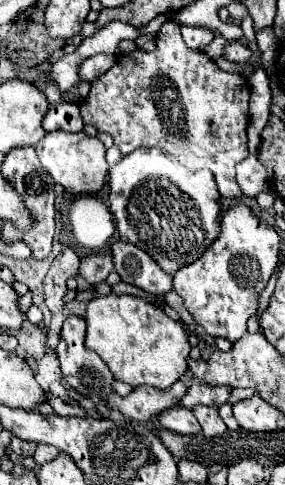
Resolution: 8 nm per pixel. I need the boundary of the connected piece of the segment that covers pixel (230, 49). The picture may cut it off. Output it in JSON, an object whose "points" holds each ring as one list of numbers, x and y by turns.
{"points":[[230,43,224,49,224,57,228,61,234,61,234,63,246,63,252,57,252,53,248,47,242,47,240,43]]}

